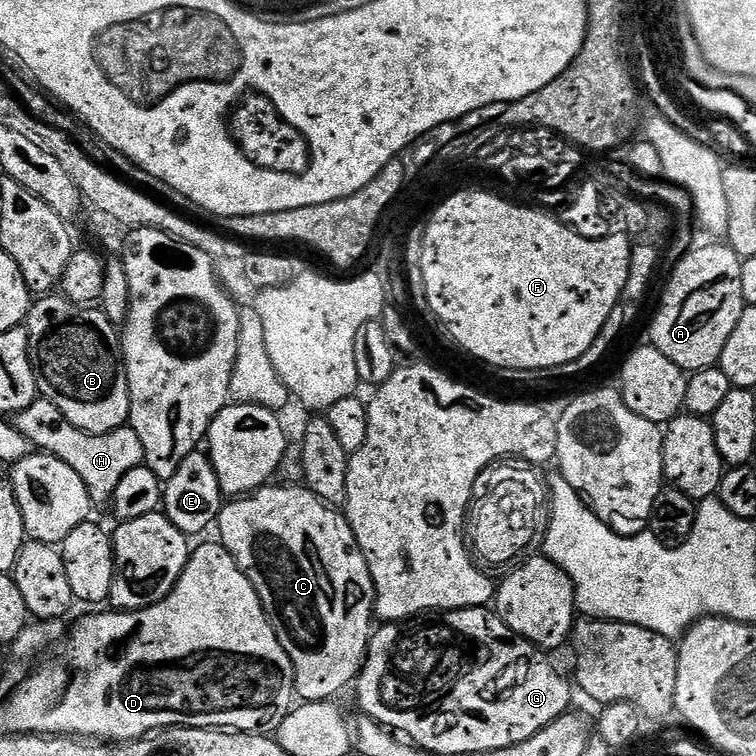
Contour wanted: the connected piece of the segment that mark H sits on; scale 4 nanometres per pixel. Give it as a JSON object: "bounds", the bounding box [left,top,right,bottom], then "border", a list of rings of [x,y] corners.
{"bounds":[14,398,144,505],"border":[[[38,398],[26,410],[15,413],[14,423],[16,428],[28,440],[33,449],[46,452],[50,456],[57,456],[66,466],[86,482],[93,505],[111,505],[114,490],[130,470],[144,464],[144,451],[142,441],[130,426],[114,430],[108,436],[91,436],[86,430],[78,430],[74,422],[70,422],[54,406],[54,402]]]}

